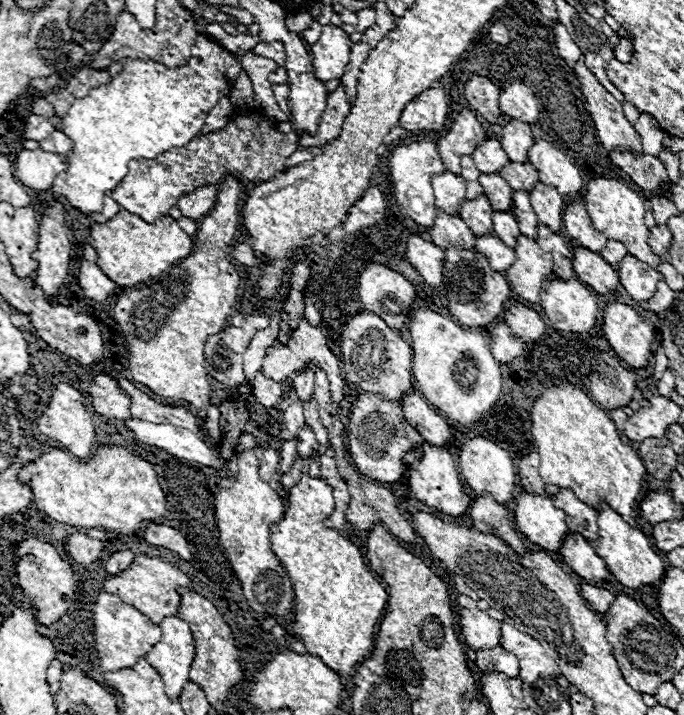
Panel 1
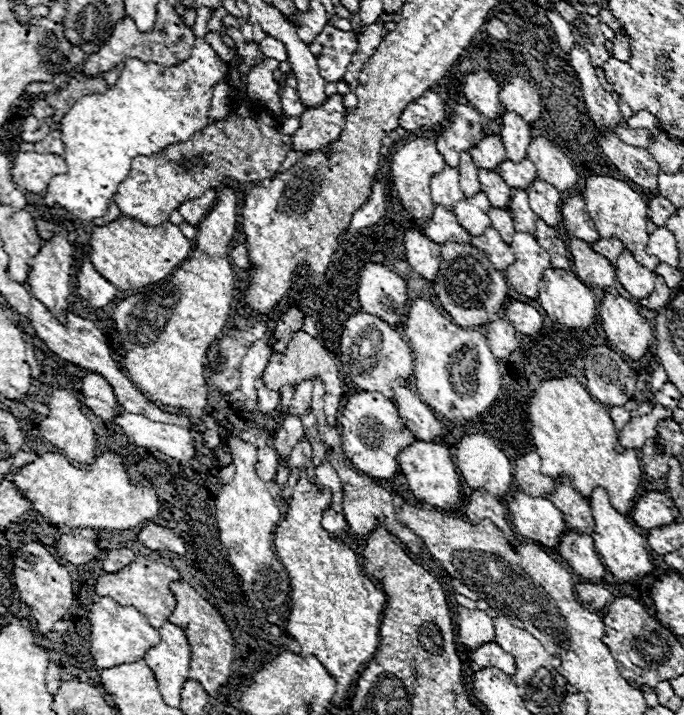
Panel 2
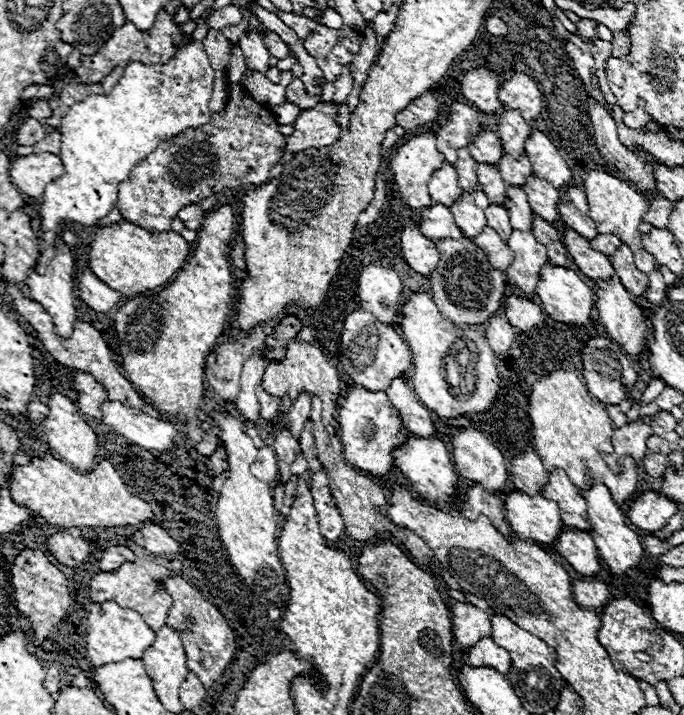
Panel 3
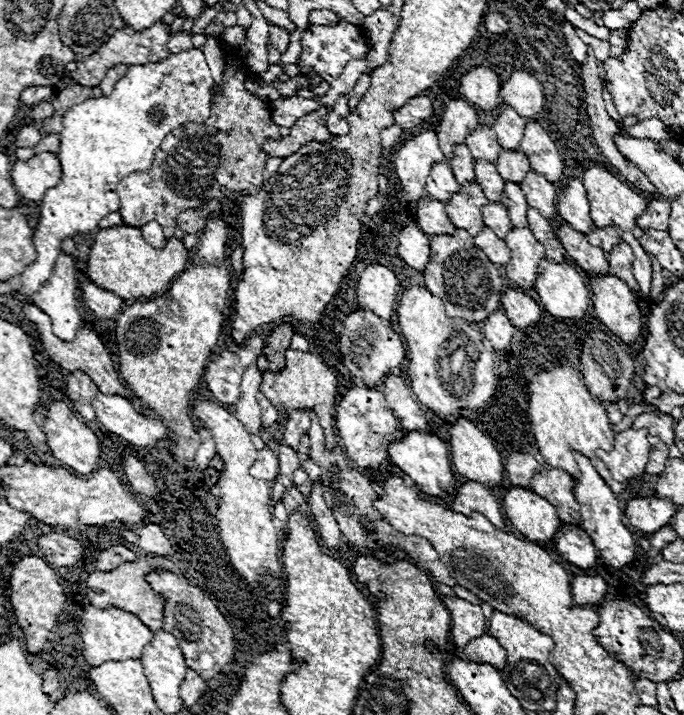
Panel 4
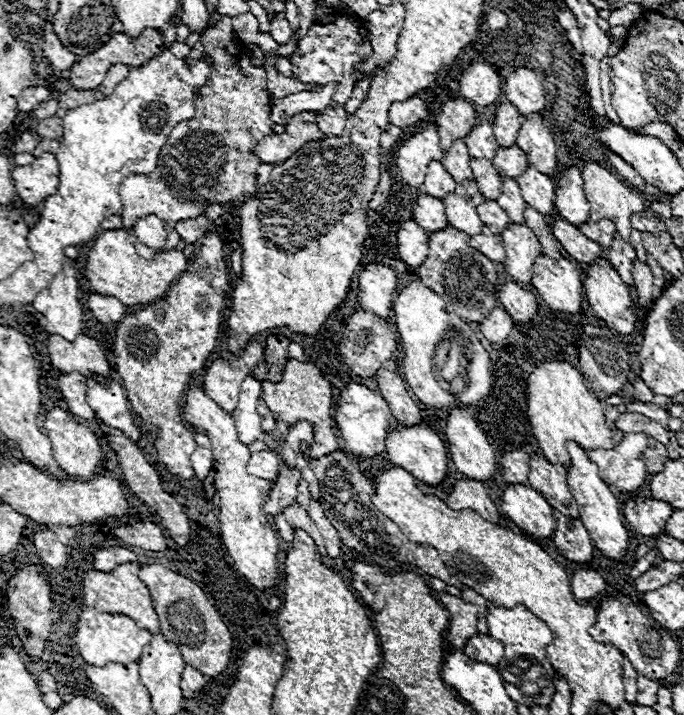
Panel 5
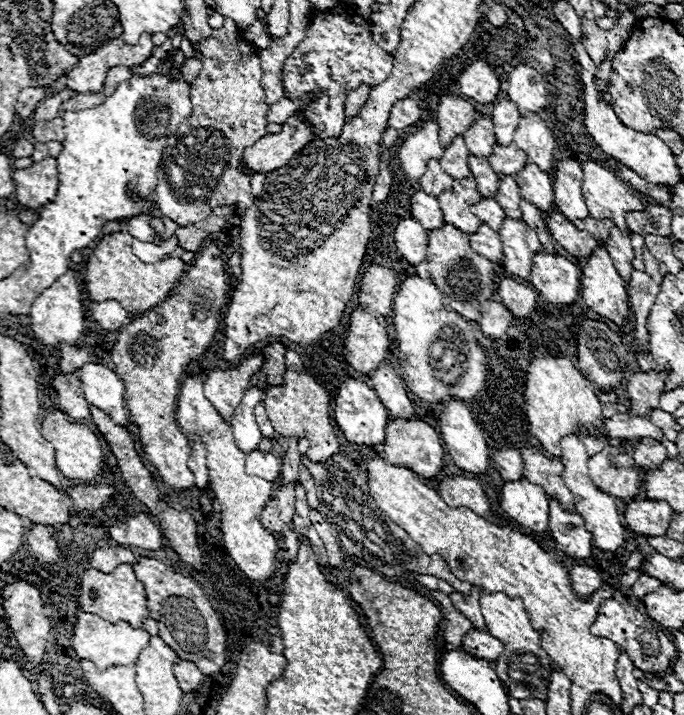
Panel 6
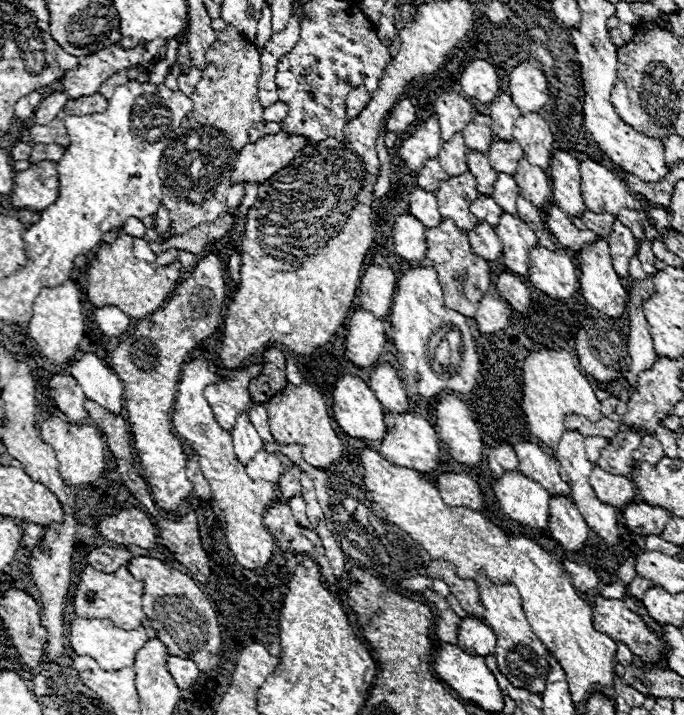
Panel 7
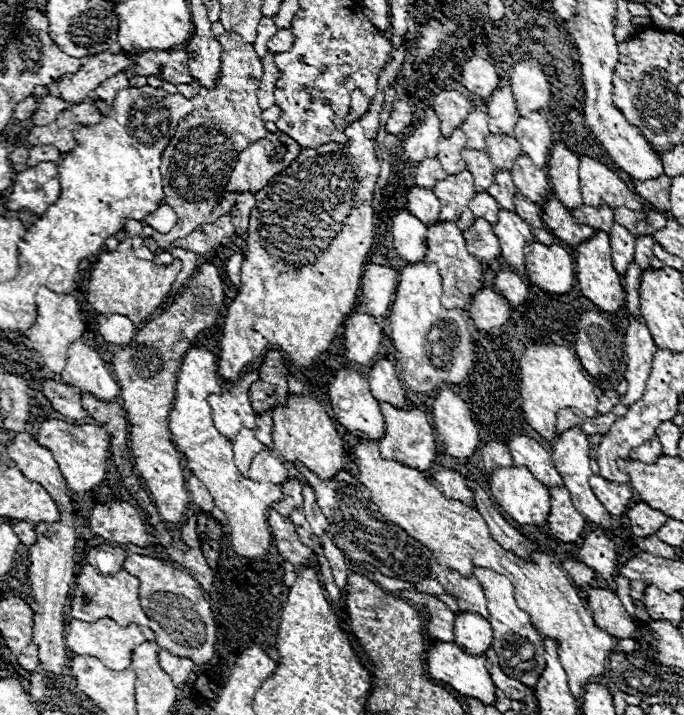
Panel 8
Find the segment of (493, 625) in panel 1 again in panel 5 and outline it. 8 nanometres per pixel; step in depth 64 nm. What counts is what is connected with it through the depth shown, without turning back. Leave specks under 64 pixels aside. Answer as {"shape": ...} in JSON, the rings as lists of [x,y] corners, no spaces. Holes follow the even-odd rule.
{"shape":[[[438,592],[438,598],[450,614],[450,622],[448,622],[444,638],[454,648],[464,648],[466,640],[478,632],[476,630],[476,610],[474,610],[474,606],[470,606],[470,604],[462,602],[460,598],[450,596],[446,592]]]}

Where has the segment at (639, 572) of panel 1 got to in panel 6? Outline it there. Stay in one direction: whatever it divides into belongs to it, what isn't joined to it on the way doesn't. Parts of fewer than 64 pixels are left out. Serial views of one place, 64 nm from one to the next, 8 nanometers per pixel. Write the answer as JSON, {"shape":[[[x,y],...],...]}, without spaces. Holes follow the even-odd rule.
{"shape":[[[576,434],[564,436],[562,442],[560,442],[560,448],[562,448],[560,460],[564,464],[562,480],[574,492],[576,512],[586,520],[586,528],[590,528],[592,538],[594,538],[598,548],[610,550],[610,552],[618,550],[618,546],[624,542],[624,526],[620,524],[620,516],[618,516],[618,508],[614,504],[614,498],[610,498],[604,492],[600,492],[594,486],[594,482],[590,480],[590,474],[588,474],[588,454],[584,450],[584,444],[582,444],[580,436],[576,436]]]}

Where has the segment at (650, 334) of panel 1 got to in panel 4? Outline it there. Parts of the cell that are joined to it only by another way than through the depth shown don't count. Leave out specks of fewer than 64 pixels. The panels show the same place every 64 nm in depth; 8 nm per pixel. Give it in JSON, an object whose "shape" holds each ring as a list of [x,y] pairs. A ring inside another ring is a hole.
{"shape":[[[606,274],[590,276],[590,292],[598,320],[604,322],[622,342],[634,344],[640,334],[642,312],[632,290],[618,276]]]}

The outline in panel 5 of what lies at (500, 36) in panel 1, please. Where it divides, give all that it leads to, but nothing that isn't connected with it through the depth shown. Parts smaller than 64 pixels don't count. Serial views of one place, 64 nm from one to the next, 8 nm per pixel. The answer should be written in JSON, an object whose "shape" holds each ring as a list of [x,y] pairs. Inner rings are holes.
{"shape":[[[492,8],[484,18],[486,18],[486,24],[488,24],[492,30],[502,30],[502,28],[506,28],[506,26],[508,26],[506,14],[504,14],[504,12],[500,12],[498,8]]]}

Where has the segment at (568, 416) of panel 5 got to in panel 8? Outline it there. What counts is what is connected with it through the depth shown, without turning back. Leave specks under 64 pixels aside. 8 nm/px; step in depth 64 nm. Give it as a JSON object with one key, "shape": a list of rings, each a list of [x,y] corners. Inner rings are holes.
{"shape":[[[530,344],[520,358],[520,396],[526,422],[546,440],[554,438],[556,412],[560,408],[578,408],[586,416],[596,416],[598,398],[578,356],[562,344]]]}

